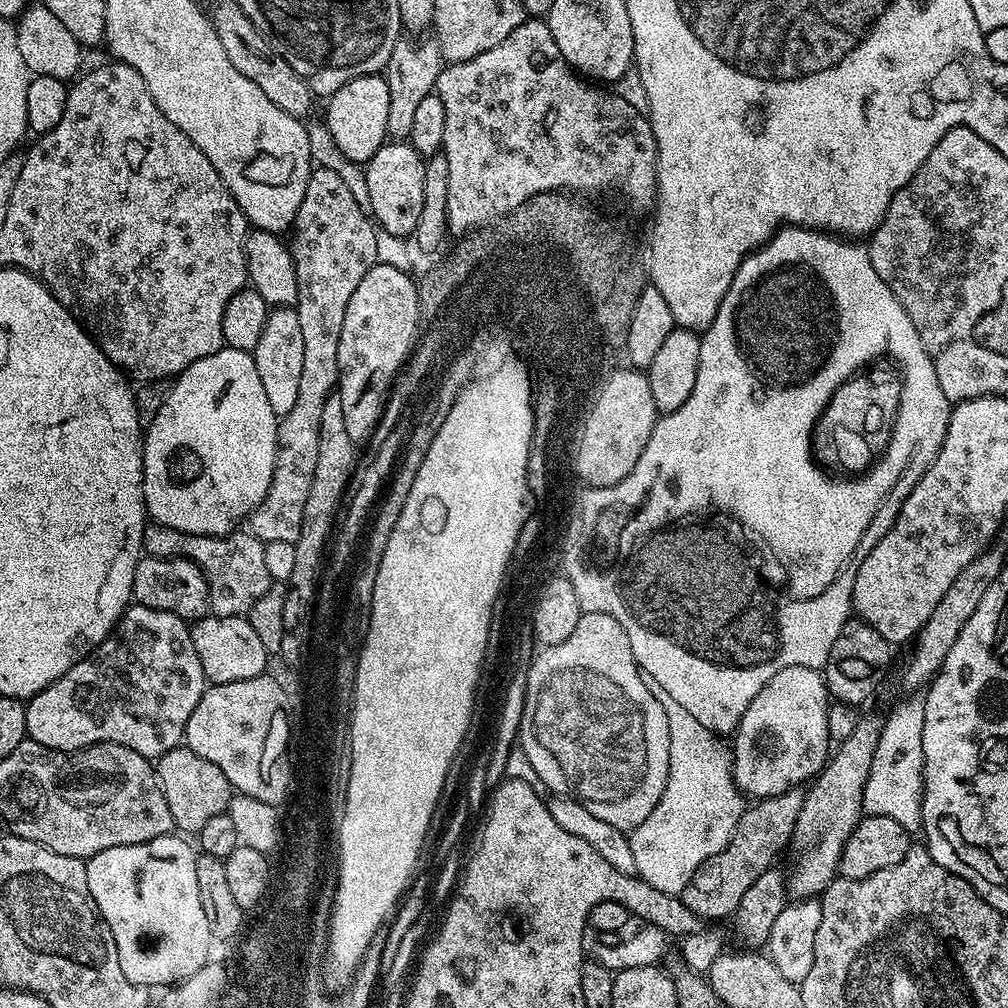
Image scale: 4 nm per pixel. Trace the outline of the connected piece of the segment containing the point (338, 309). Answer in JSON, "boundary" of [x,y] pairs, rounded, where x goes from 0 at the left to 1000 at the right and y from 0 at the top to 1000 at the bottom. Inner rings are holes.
{"boundary":[[[311,166],[310,175],[306,178],[304,185],[304,196],[300,200],[300,204],[294,213],[294,221],[292,223],[292,231],[294,235],[288,238],[290,255],[296,272],[296,296],[293,300],[293,308],[296,312],[296,319],[300,322],[300,339],[304,339],[304,355],[302,356],[302,366],[300,367],[300,383],[296,391],[296,399],[292,399],[292,407],[288,407],[288,411],[277,414],[274,430],[276,431],[276,446],[274,447],[274,461],[272,462],[272,474],[268,478],[268,486],[264,490],[264,494],[260,499],[253,504],[249,512],[246,513],[244,520],[250,531],[261,536],[263,540],[268,538],[288,538],[294,539],[297,533],[297,528],[300,526],[301,507],[304,501],[304,494],[307,493],[308,482],[312,477],[312,466],[314,465],[315,457],[315,442],[316,442],[316,427],[319,423],[319,405],[323,401],[325,393],[330,391],[337,376],[337,368],[335,367],[335,335],[339,335],[339,318],[343,315],[343,304],[347,304],[347,295],[350,294],[351,288],[355,285],[355,280],[359,280],[359,276],[363,276],[363,272],[374,262],[373,253],[375,252],[375,233],[374,223],[364,209],[355,204],[355,200],[351,200],[351,195],[347,192],[346,186],[343,185],[339,177],[331,170],[321,168],[319,166]]]}

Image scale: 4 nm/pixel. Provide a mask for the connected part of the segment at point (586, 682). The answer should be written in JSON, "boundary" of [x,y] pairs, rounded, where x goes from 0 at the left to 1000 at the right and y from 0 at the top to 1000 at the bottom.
{"boundary":[[[580,607],[562,637],[536,643],[527,652],[520,698],[514,706],[514,740],[522,746],[536,778],[550,781],[553,766],[564,782],[561,783],[569,788],[589,812],[597,812],[597,815],[605,815],[605,819],[621,827],[637,819],[645,804],[653,800],[653,792],[657,792],[657,784],[661,784],[665,760],[665,720],[661,717],[661,704],[657,704],[657,696],[641,685],[635,668],[625,645],[622,622],[608,609]]]}

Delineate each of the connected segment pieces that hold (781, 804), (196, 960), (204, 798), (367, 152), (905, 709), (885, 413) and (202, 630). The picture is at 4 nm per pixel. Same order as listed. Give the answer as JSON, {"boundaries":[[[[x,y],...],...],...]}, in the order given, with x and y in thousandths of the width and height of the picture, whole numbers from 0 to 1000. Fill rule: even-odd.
{"boundaries":[[[[791,780],[771,790],[751,793],[747,802],[746,799],[739,801],[720,843],[708,847],[708,851],[704,851],[697,861],[692,862],[690,870],[683,876],[677,887],[678,893],[692,899],[703,914],[714,913],[717,909],[725,910],[732,895],[736,895],[736,887],[748,879],[748,875],[761,861],[771,856],[770,848],[777,841],[783,840],[792,808],[796,806],[798,787],[799,783]]],[[[168,827],[133,839],[113,839],[85,854],[85,875],[105,919],[109,919],[109,927],[113,927],[117,955],[129,974],[148,982],[174,978],[188,970],[188,966],[196,963],[199,953],[206,952],[212,937],[208,915],[200,903],[200,890],[196,888],[196,866],[192,863],[195,846],[182,832],[186,833],[182,828]],[[143,933],[152,933],[151,944]]],[[[180,740],[157,751],[153,761],[161,788],[165,788],[165,800],[169,800],[171,816],[180,826],[197,827],[200,819],[204,819],[205,813],[212,812],[212,808],[225,806],[232,783],[224,768],[220,768],[212,756],[204,756],[204,752],[192,748],[192,744]]],[[[380,74],[356,75],[324,96],[323,124],[343,157],[358,165],[386,138],[383,117],[387,114],[387,85]]],[[[901,688],[894,698],[885,702],[885,707],[876,711],[871,732],[871,744],[867,744],[867,756],[863,756],[863,772],[859,772],[857,785],[857,804],[862,810],[887,812],[901,826],[905,827],[914,820],[915,792],[917,791],[917,749],[915,748],[915,720],[919,716],[917,690]]],[[[865,363],[845,373],[823,395],[810,418],[806,447],[811,460],[829,470],[856,470],[876,448],[889,422],[894,374],[881,365]]],[[[205,610],[198,612],[189,620],[190,636],[192,645],[196,645],[196,657],[200,657],[202,674],[207,680],[223,679],[224,677],[240,677],[240,673],[256,673],[263,670],[262,663],[268,655],[268,649],[264,641],[260,641],[260,636],[256,634],[256,628],[252,626],[252,621],[248,621],[245,613],[240,611],[212,611]]]]}

